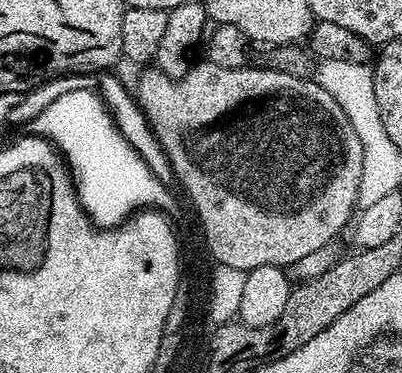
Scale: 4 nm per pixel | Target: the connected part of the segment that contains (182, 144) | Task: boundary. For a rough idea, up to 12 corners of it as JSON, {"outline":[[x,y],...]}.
{"outline":[[142,69],[133,95],[221,263],[283,268],[356,211],[314,79]]}

